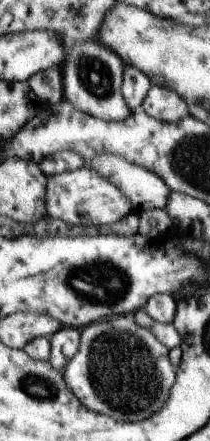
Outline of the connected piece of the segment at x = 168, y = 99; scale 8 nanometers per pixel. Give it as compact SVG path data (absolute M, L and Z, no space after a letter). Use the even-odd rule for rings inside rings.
M151 85L141 108L161 122L179 122L190 115L184 98L169 87Z

